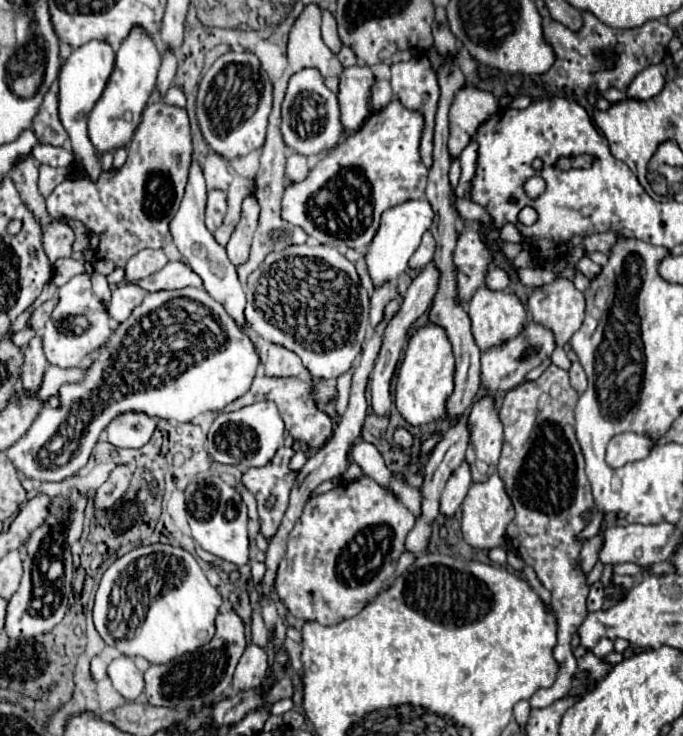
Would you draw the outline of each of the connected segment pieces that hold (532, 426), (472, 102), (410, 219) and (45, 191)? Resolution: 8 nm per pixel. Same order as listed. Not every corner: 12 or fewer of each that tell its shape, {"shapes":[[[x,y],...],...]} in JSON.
{"shapes":[[[550,365],[510,389],[498,475],[508,549],[552,593],[552,687],[568,695],[586,619],[576,535],[594,507],[574,435],[578,393]],[[460,89],[448,113],[450,155],[496,111],[490,91]],[[426,199],[382,213],[366,251],[374,287],[398,279],[430,229]],[[40,167],[40,193],[44,197],[66,179],[62,167]]]}

